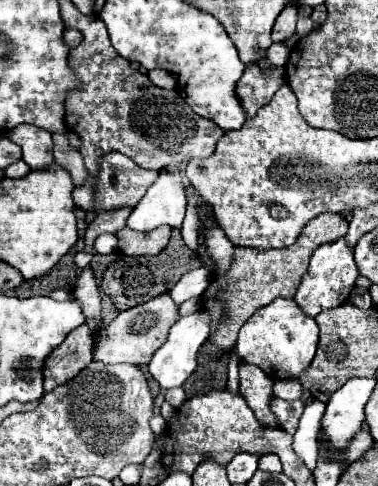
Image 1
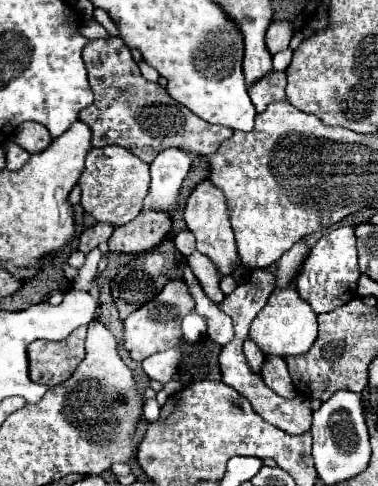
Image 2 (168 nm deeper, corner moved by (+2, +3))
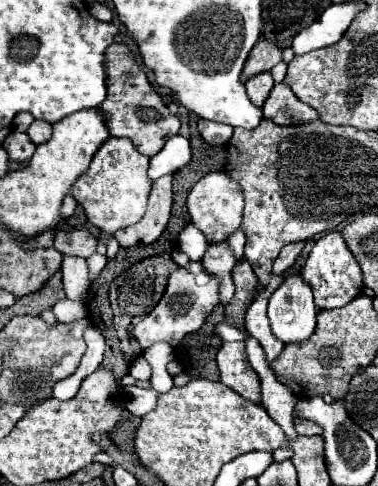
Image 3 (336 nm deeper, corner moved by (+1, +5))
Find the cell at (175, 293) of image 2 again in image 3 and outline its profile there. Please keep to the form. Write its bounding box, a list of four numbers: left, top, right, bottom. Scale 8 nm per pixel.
[133,262,219,350]

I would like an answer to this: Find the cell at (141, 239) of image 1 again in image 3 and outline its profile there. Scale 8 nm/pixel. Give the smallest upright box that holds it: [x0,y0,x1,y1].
[115,176,173,248]

